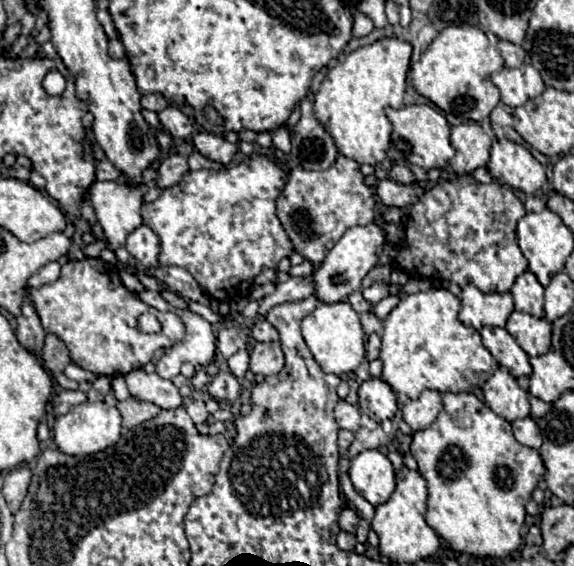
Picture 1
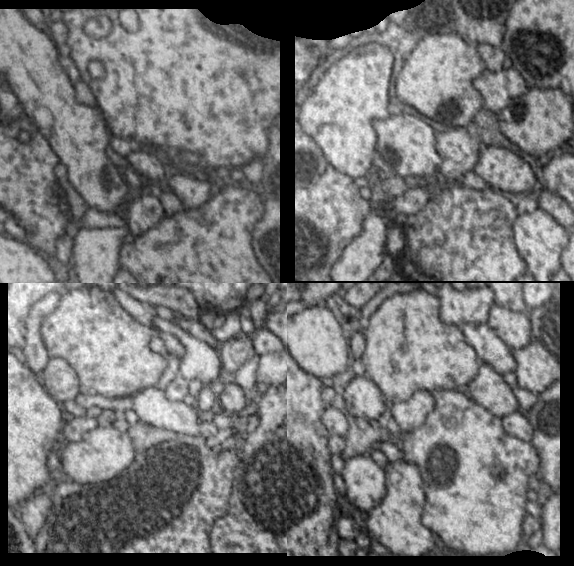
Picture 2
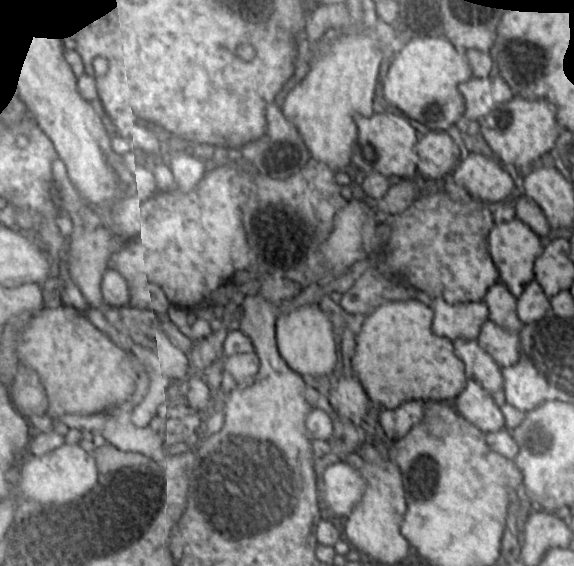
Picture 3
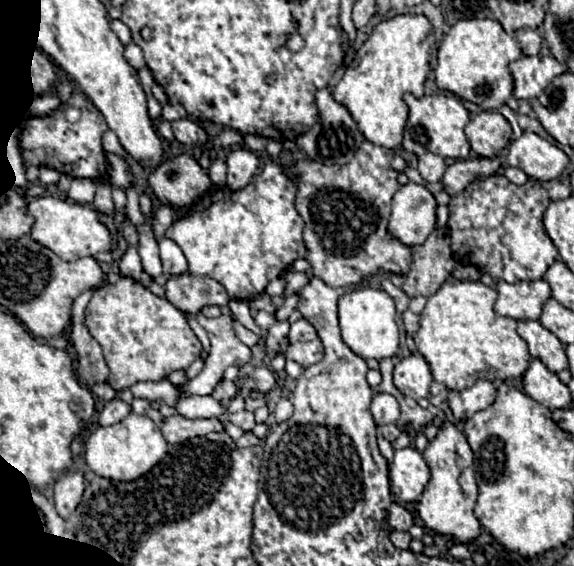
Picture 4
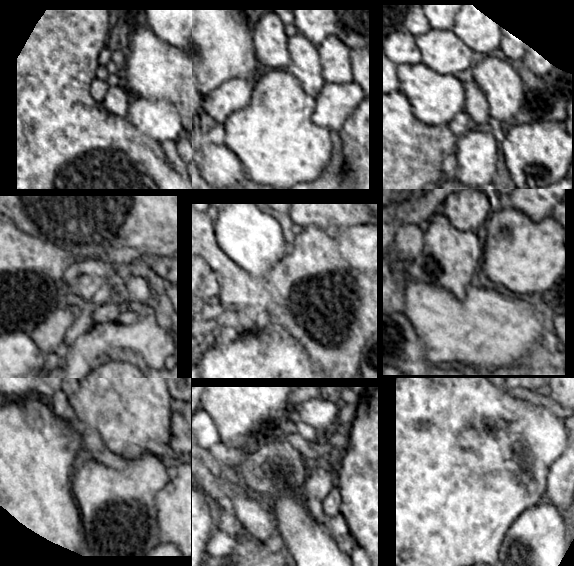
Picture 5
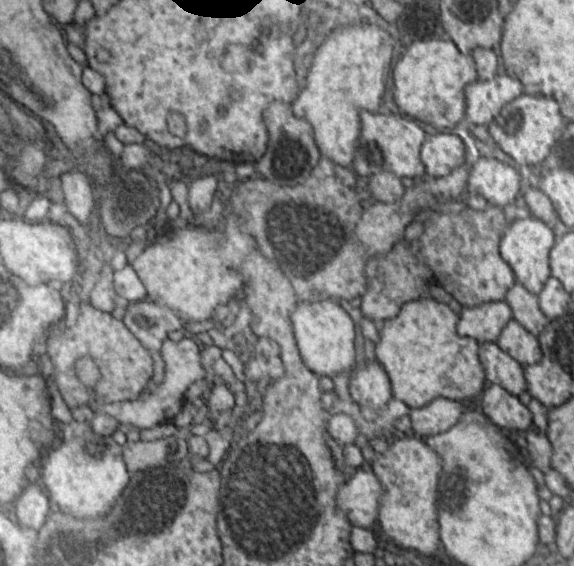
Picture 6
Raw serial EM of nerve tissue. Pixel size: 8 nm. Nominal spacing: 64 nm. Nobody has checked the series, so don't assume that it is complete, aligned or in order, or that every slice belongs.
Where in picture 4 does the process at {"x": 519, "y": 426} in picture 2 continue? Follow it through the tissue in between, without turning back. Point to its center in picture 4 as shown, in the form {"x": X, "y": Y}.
{"x": 569, "y": 419}

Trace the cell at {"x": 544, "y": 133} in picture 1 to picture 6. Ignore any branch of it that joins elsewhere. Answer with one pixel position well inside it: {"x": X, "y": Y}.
{"x": 528, "y": 129}

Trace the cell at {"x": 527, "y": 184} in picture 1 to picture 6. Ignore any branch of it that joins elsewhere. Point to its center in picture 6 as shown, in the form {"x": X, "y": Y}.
{"x": 498, "y": 184}

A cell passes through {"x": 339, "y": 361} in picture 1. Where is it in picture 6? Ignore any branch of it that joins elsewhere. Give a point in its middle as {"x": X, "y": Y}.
{"x": 323, "y": 330}

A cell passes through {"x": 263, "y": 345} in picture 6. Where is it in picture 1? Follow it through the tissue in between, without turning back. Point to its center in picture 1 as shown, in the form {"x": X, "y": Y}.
{"x": 262, "y": 331}

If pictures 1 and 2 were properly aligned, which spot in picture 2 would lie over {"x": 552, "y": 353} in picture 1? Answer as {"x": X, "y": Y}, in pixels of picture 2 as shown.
{"x": 536, "y": 343}

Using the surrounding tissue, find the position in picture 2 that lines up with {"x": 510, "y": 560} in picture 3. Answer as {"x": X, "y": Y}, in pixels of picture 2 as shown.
{"x": 533, "y": 543}

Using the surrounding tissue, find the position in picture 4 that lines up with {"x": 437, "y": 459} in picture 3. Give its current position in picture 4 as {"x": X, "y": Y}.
{"x": 506, "y": 438}

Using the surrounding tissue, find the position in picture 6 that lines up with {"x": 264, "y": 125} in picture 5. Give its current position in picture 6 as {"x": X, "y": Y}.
{"x": 429, "y": 373}

